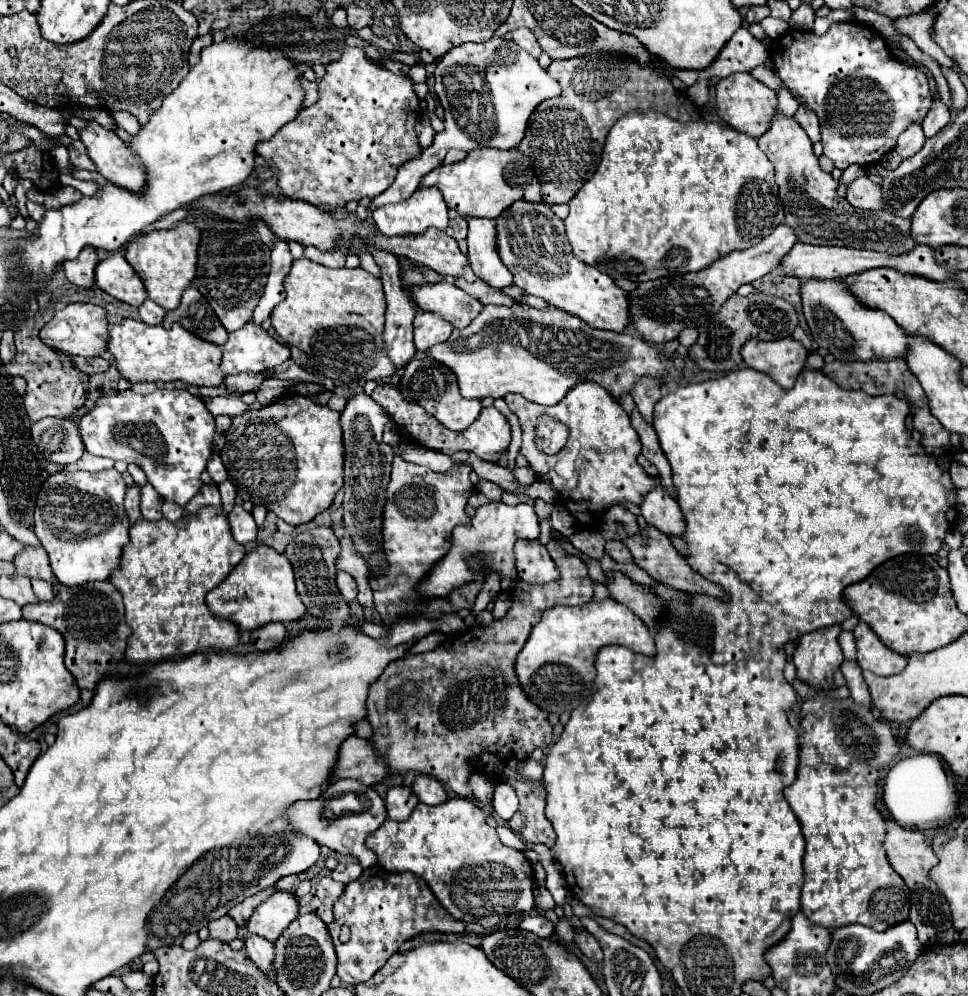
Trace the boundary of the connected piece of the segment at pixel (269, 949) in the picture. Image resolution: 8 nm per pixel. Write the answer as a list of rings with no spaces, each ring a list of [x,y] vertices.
[[[242,931],[242,939],[244,939],[244,949],[248,953],[248,957],[260,967],[260,971],[264,971],[270,979],[274,977],[274,969],[272,969],[272,959],[274,959],[274,945],[254,933]]]

